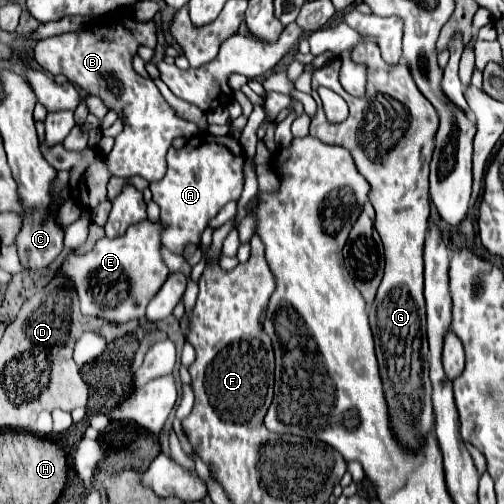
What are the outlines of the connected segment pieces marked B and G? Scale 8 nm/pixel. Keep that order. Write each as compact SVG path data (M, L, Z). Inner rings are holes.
M118 9L110 15L94 19L84 29L40 41L34 49L34 59L44 71L64 75L84 93L98 95L110 111L118 113L118 117L124 121L124 129L116 137L114 149L104 159L106 167L114 177L140 175L152 183L162 179L166 173L166 153L172 139L190 139L198 133L198 127L178 119L158 87L134 71L132 59L138 53L138 47L144 45L156 49L158 27L152 19L138 21L128 11L130 9Z
M362 43L354 47L352 51L352 61L356 63L366 63L370 67L370 87L368 95L364 99L356 99L348 95L342 85L338 83L338 71L340 71L340 57L334 57L328 65L320 67L314 71L312 77L312 97L318 101L318 111L310 119L310 135L316 135L320 141L332 143L332 145L342 145L346 147L354 161L358 171L366 177L366 181L372 187L370 201L376 209L376 229L382 237L384 251L386 251L386 269L384 269L384 279L378 287L378 295L374 303L370 305L369 324L376 339L376 355L382 371L382 381L384 381L384 391L386 391L386 401L390 407L390 417L392 417L392 427L400 441L408 447L418 447L424 439L424 435L434 429L434 411L432 411L432 399L430 399L430 379L428 379L428 343L426 343L426 309L424 309L424 237L428 231L428 218L430 216L429 197L429 165L434 151L434 137L438 131L438 113L434 105L418 91L410 65L400 59L400 63L390 65L382 59L378 45L374 43ZM324 85L338 95L342 95L348 101L350 107L350 117L342 123L330 123L322 111L320 97L316 89Z

